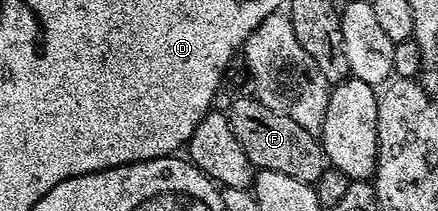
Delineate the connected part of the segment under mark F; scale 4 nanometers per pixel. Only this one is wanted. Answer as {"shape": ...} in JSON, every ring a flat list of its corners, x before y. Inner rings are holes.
{"shape":[[254,96,233,99,225,113,229,128,233,128,233,136,237,136,241,148,245,148,245,156,249,156,252,166,259,170,282,172,284,176,293,176,293,180,312,184,321,176,325,159,320,139,289,116,273,112]]}

